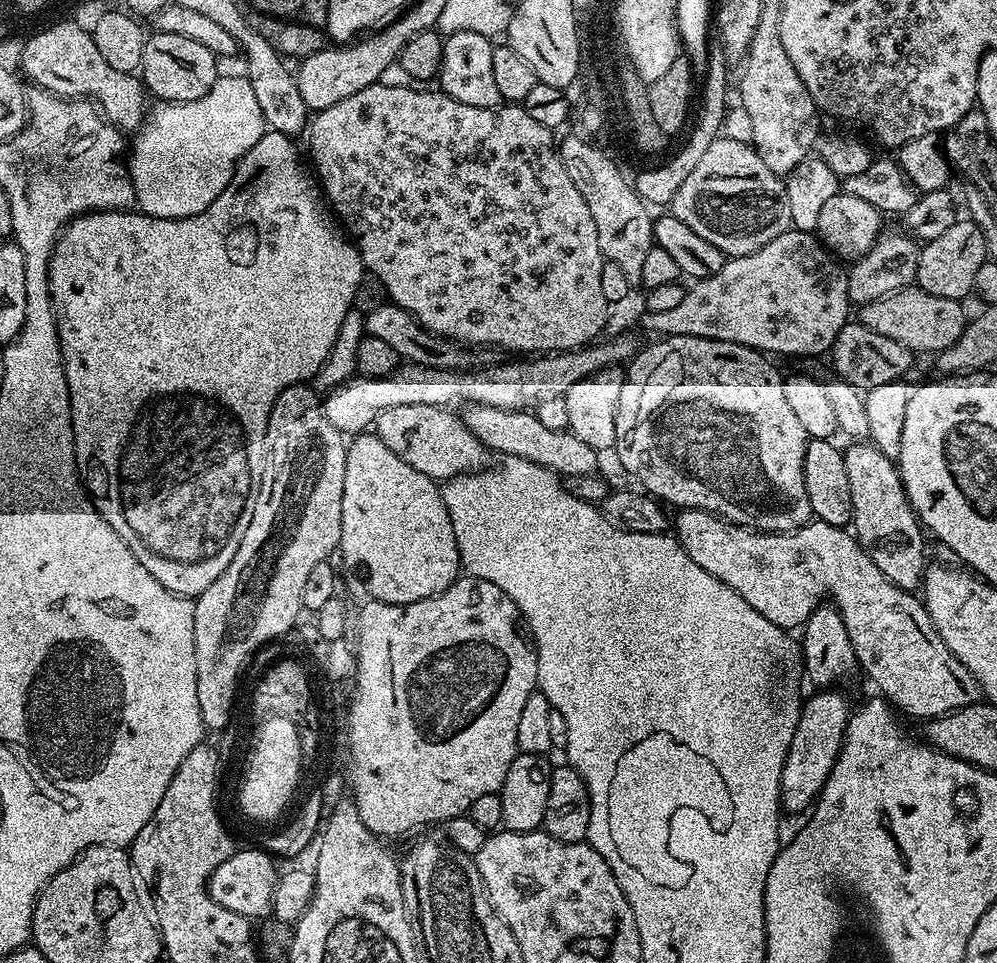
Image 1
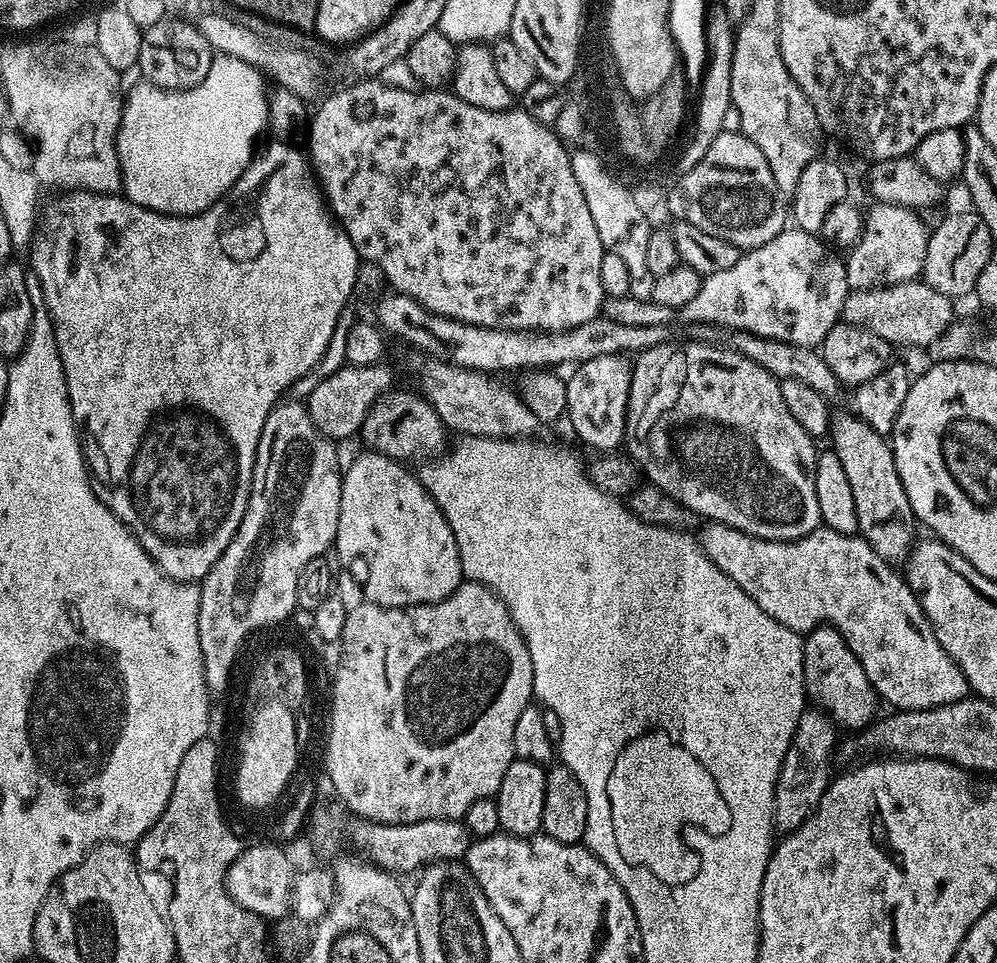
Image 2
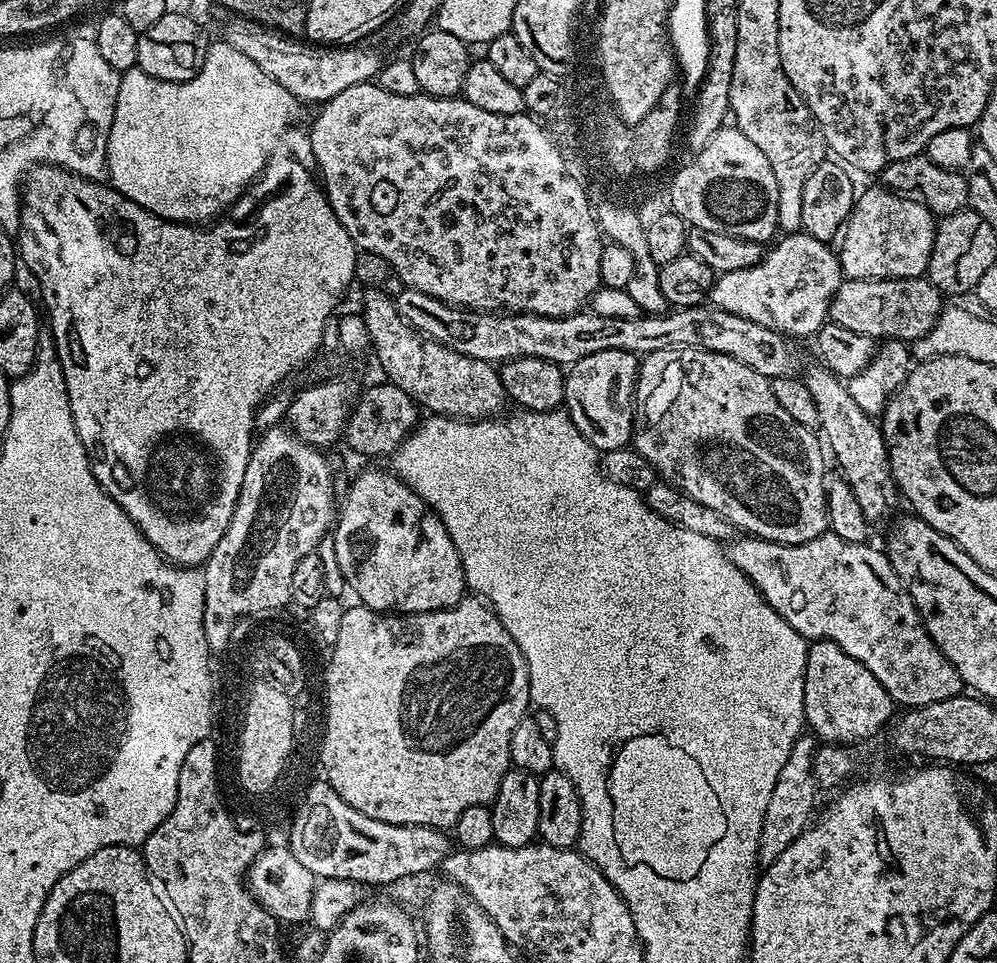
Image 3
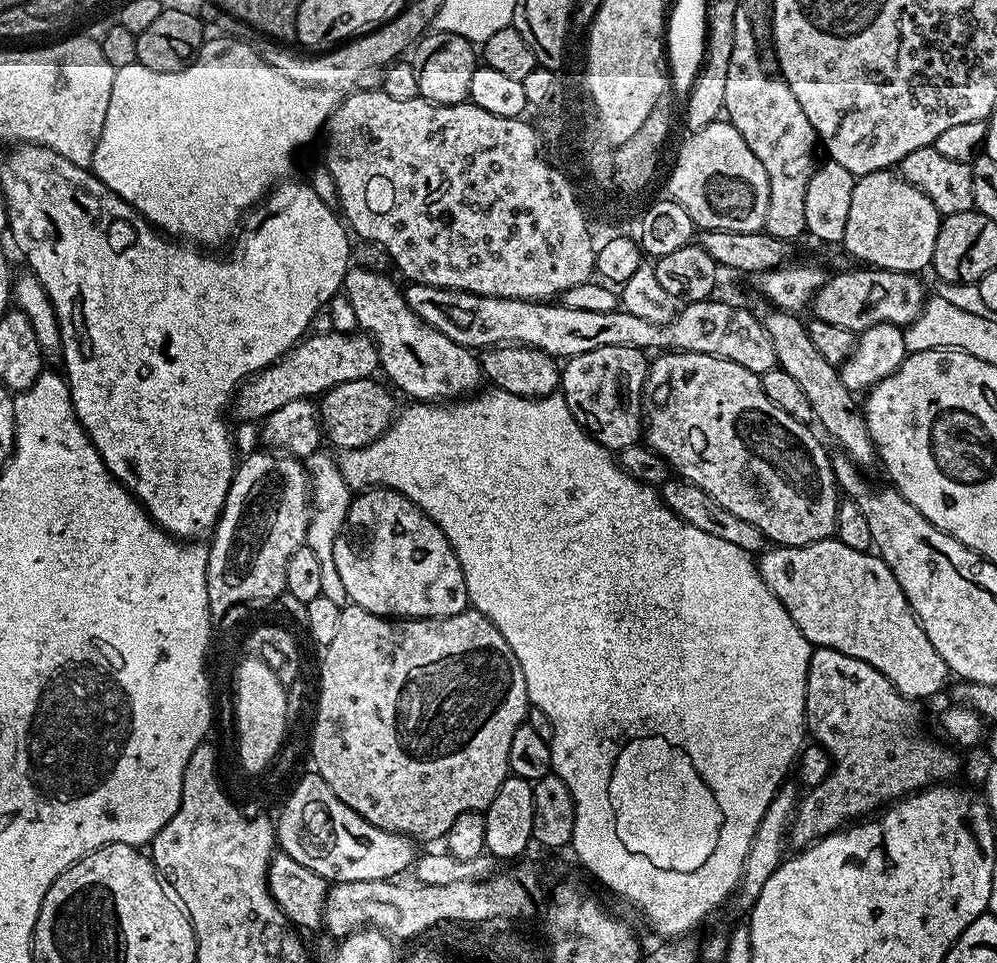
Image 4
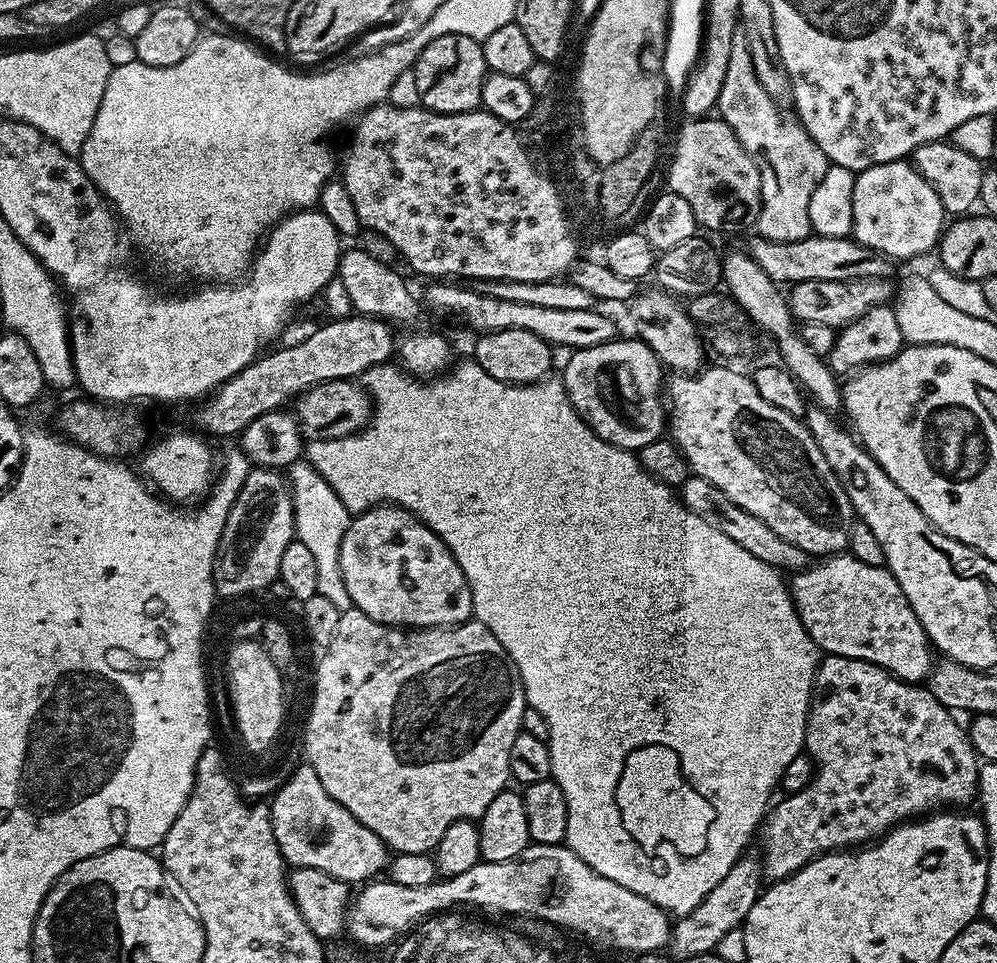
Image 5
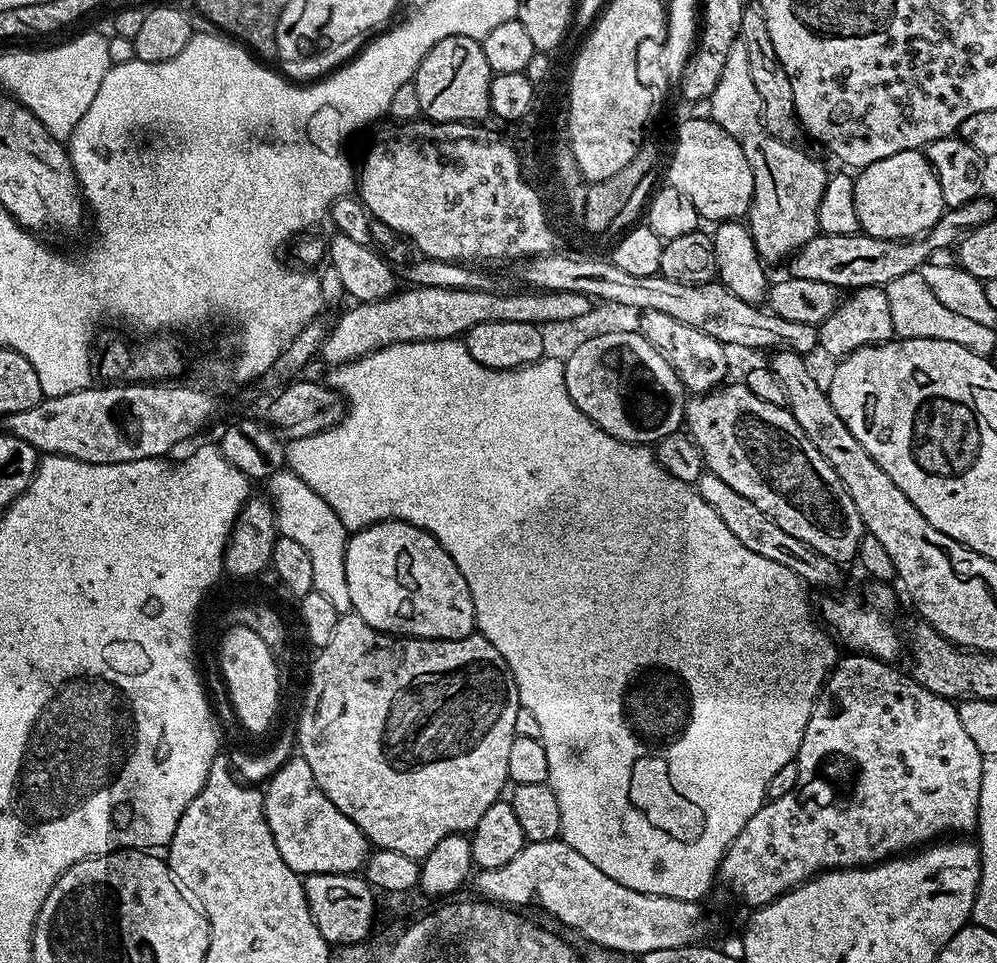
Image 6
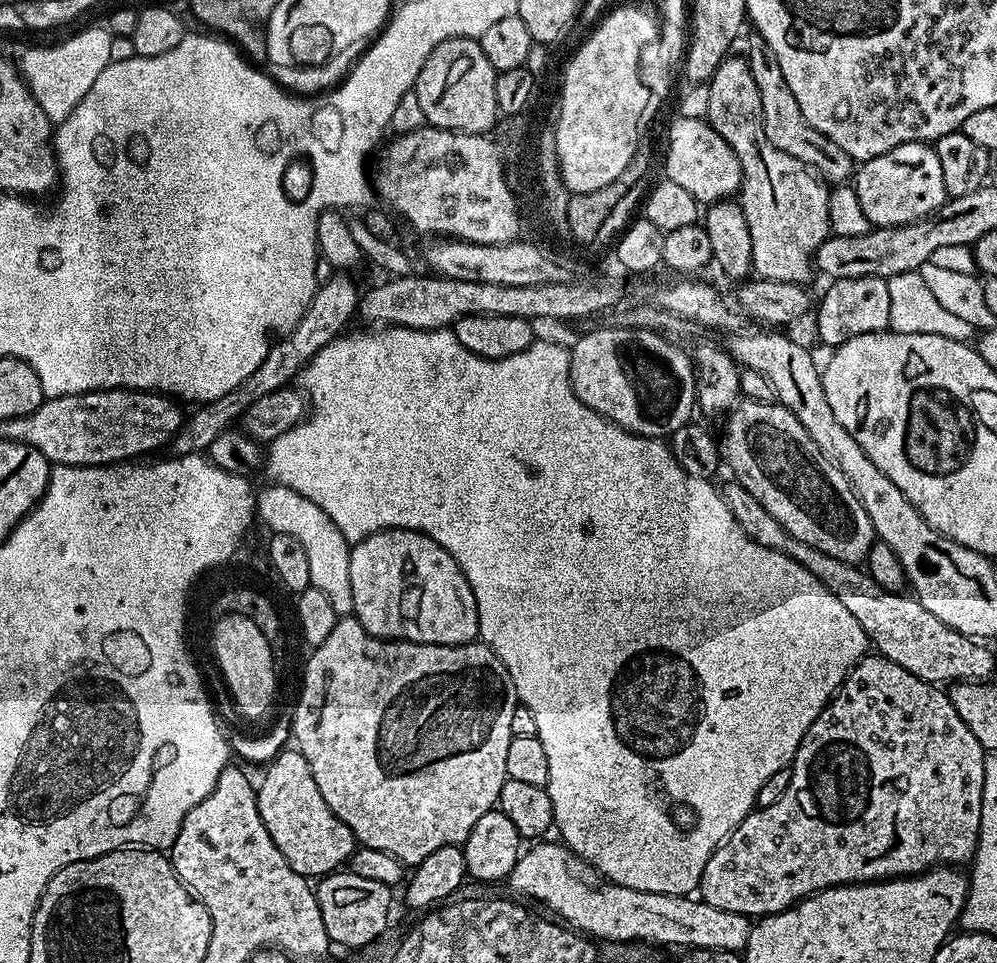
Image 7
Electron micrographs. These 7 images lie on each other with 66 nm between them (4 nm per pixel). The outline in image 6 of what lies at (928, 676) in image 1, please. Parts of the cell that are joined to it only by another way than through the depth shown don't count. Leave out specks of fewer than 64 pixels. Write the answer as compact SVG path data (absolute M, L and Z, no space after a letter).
M884 582L869 583L869 588L864 592L864 604L856 596L836 596L840 594L828 594L824 601L820 604L819 615L824 615L823 623L826 625L827 631L841 645L845 644L845 649L851 650L856 654L865 656L875 656L878 660L887 660L896 662L900 656L900 632L896 629L896 596L891 592L889 585Z

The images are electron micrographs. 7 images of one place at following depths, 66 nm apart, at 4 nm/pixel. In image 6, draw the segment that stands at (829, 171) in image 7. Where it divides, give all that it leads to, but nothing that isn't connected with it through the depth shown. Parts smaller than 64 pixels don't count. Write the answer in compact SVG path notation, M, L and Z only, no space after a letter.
M748 6L745 9L742 14L739 39L746 46L746 55L750 62L750 78L754 82L754 90L758 90L758 98L762 98L762 118L764 119L766 130L779 140L795 141L797 139L795 136L801 135L802 129L800 121L796 119L794 90L790 86L790 78L786 74L786 66L782 66L778 54L774 54L774 41L770 39L770 30L766 30L766 18L760 8Z

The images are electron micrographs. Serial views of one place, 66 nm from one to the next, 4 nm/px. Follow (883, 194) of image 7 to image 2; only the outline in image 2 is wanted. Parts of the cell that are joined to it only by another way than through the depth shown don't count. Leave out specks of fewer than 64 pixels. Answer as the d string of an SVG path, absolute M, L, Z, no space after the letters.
M877 203L871 207L863 213L861 236L850 248L847 253L849 256L846 256L845 270L849 289L885 288L898 282L917 279L924 271L929 225L920 221L919 211L910 208Z

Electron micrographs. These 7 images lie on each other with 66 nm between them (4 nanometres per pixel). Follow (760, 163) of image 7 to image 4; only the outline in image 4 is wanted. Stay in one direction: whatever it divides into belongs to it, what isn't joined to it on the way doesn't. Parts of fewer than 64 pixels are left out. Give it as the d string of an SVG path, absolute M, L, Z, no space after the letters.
M740 6L734 14L734 47L731 49L730 70L727 71L726 96L723 111L729 124L735 126L738 134L746 138L746 146L754 150L758 162L766 166L766 178L770 178L770 210L766 210L764 231L774 238L796 242L806 232L806 186L810 186L810 178L814 174L818 160L818 141L814 126L810 126L810 118L798 106L798 98L790 90L790 86L779 75L767 72L760 61L760 43L756 41L755 23L747 8Z

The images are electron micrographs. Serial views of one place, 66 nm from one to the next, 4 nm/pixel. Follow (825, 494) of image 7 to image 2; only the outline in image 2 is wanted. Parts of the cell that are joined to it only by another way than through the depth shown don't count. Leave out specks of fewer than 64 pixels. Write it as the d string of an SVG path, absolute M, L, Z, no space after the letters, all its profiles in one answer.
M669 342L666 344L659 344L650 350L639 353L635 357L634 367L632 370L632 390L633 393L640 394L640 392L648 392L644 396L644 405L640 408L640 413L635 413L634 423L630 428L630 435L626 440L626 452L634 463L640 467L643 479L649 484L653 484L658 490L662 490L666 494L670 494L670 498L674 498L682 506L686 506L691 512L695 512L697 517L703 518L708 522L715 522L718 524L729 524L732 528L742 530L751 536L758 538L766 538L767 540L800 540L804 536L809 536L817 528L821 527L820 515L818 514L818 494L814 491L814 470L816 469L816 457L818 455L818 448L815 448L813 437L806 434L806 430L802 430L802 426L798 426L798 422L794 422L794 417L791 416L790 410L786 410L786 402L782 402L782 390L780 389L780 381L775 376L771 376L766 370L762 370L762 366L758 366L758 362L750 362L750 358L746 358L742 354L738 354L731 346L724 346L719 348L716 342L687 342L688 344L676 344L677 342Z

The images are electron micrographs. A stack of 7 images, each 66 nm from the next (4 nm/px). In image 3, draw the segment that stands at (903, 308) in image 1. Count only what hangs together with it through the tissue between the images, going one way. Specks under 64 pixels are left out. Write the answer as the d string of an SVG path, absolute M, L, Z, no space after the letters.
M924 276L889 280L844 278L829 304L827 319L846 326L846 330L854 330L854 334L911 342L930 331L940 316L941 307L942 294Z

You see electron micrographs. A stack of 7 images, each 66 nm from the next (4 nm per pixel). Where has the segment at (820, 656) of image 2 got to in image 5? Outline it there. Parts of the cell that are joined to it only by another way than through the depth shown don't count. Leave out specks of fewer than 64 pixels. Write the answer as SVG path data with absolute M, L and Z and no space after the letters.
M825 655L816 667L816 683L812 693L812 703L808 710L808 725L804 735L804 748L807 755L811 756L814 764L814 775L812 780L806 786L806 790L794 792L785 795L784 801L780 805L777 803L765 815L762 821L762 827L758 832L758 844L764 851L762 855L762 872L769 881L784 880L792 876L802 866L806 866L817 856L823 856L825 852L835 852L837 850L851 850L857 846L867 845L869 842L875 842L895 828L901 822L907 822L913 818L919 818L933 810L944 810L949 806L968 806L968 803L975 801L978 796L978 785L980 782L981 761L976 755L971 740L968 739L968 733L956 720L957 717L934 694L930 694L927 686L920 684L908 684L905 680L899 680L897 676L890 675L884 668L874 666L865 660L855 660L845 656Z

